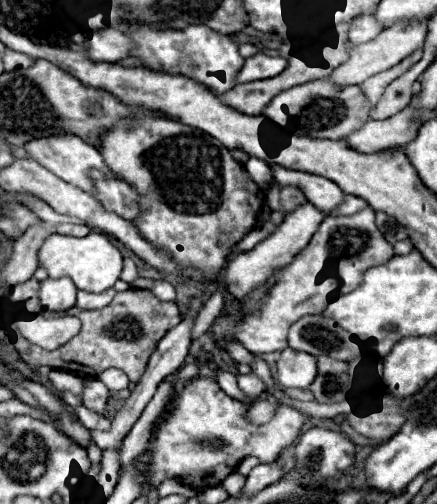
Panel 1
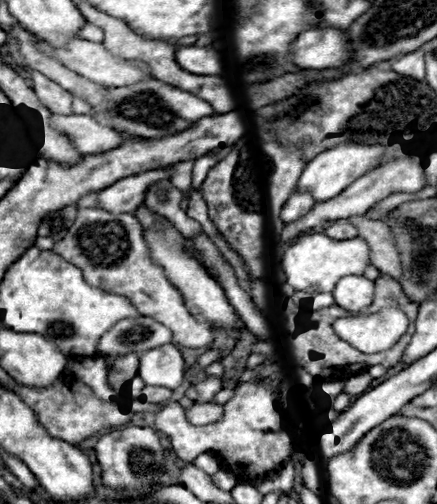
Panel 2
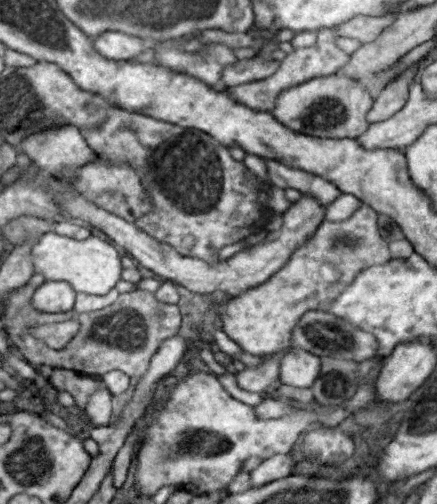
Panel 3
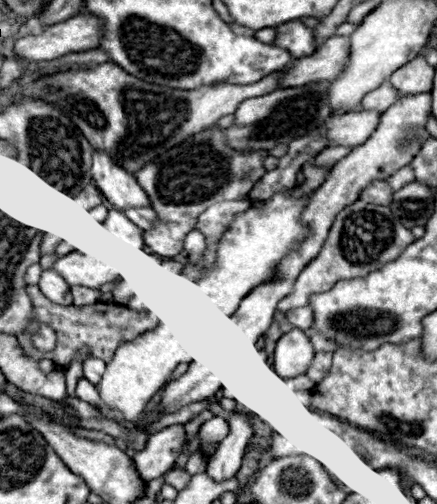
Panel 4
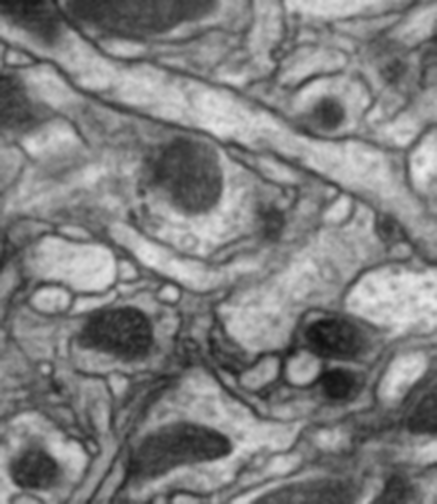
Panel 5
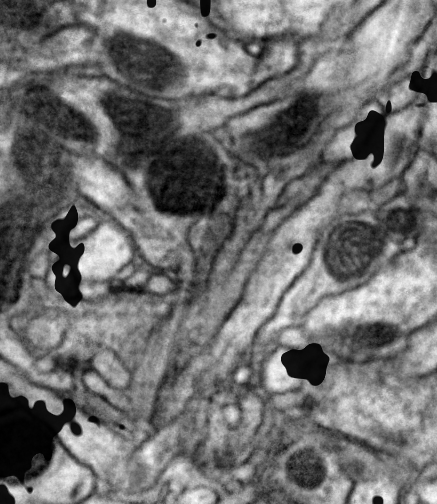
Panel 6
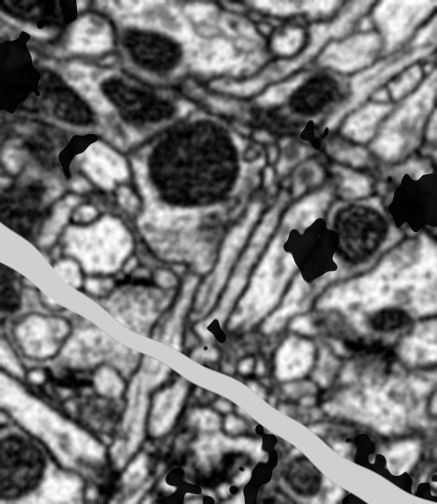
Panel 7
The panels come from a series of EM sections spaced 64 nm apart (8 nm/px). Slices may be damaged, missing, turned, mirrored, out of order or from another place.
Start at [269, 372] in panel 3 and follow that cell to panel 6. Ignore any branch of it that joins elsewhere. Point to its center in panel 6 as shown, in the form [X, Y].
[253, 407]

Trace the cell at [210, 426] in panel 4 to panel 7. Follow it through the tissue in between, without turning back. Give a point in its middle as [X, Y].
[234, 425]

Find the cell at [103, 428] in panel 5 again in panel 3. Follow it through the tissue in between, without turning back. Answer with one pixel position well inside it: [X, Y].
[98, 410]

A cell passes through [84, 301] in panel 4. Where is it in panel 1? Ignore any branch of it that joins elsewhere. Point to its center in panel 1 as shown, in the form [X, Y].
[86, 301]

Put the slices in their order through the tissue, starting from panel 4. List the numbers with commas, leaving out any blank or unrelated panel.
4, 6, 7, 2, 1, 3, 5

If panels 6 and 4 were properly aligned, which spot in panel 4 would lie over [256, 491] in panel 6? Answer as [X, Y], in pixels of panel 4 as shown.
[247, 502]

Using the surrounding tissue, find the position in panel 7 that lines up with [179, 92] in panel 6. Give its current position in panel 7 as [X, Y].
[185, 80]

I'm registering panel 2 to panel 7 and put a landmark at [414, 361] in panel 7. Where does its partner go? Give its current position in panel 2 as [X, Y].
[41, 373]

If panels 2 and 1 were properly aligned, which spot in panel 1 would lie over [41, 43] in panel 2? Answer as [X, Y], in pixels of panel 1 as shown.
[406, 45]

